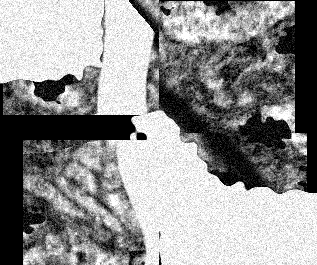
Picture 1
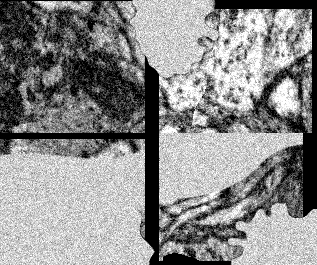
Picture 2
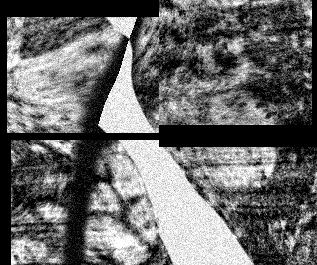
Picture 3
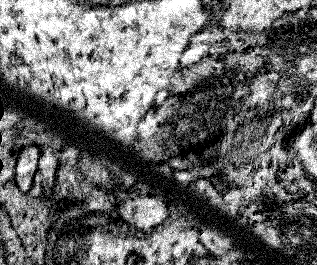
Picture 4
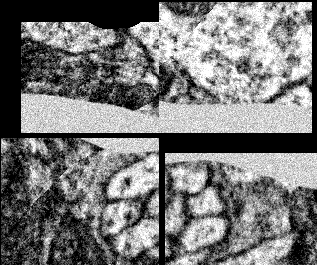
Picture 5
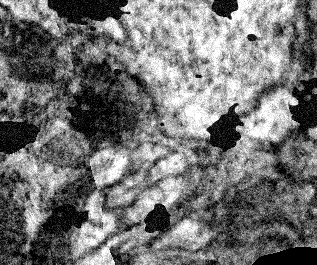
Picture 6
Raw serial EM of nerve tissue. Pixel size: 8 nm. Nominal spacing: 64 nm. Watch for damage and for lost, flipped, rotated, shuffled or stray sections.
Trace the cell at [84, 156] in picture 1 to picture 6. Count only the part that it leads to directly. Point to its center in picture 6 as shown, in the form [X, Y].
[176, 164]

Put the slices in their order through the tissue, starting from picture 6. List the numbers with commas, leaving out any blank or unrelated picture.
6, 4, 5, 2, 3, 1

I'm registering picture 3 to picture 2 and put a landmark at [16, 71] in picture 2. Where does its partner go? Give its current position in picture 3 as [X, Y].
[276, 61]

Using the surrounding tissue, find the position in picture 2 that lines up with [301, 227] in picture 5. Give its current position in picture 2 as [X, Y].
[283, 166]

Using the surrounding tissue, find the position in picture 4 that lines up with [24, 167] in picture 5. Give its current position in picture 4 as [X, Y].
[255, 177]

